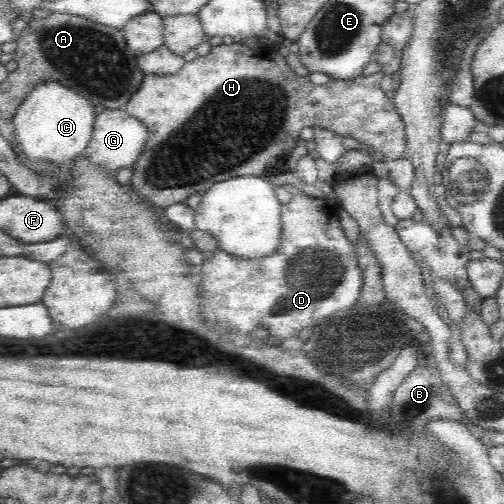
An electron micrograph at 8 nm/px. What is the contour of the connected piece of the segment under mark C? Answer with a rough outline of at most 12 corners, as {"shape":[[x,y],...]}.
{"shape":[[54,79],[12,118],[30,162],[70,162],[90,142],[94,104]]}

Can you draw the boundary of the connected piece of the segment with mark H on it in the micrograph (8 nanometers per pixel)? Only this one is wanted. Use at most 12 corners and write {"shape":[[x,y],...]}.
{"shape":[[220,44],[126,104],[152,206],[284,171],[305,126],[384,161],[405,124],[380,84],[316,85],[276,46]]}

